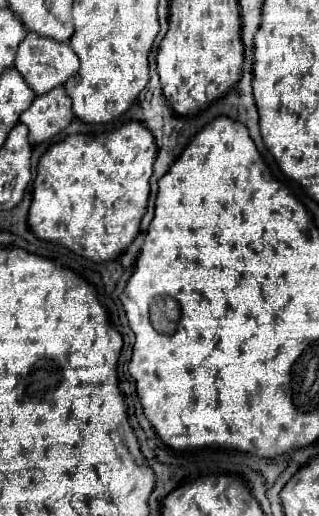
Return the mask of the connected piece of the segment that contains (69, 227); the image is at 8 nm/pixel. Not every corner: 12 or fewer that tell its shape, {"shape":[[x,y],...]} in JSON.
{"shape":[[139,121],[51,145],[27,217],[89,261],[147,211],[155,139]]}

